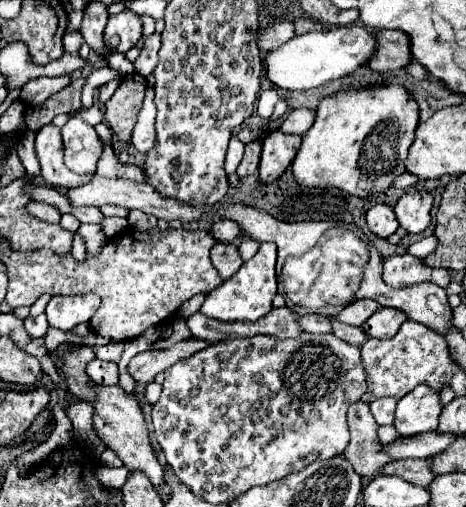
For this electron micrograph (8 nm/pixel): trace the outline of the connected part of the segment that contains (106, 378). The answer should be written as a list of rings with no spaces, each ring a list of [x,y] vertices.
[[[95,358],[87,366],[87,374],[97,382],[97,384],[119,384],[119,370],[115,362],[103,362]]]

